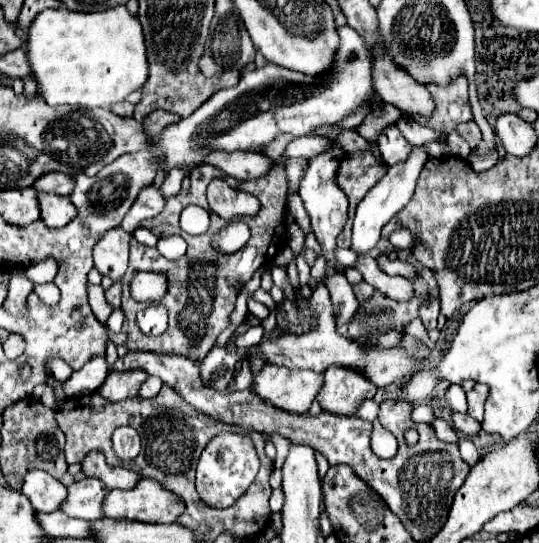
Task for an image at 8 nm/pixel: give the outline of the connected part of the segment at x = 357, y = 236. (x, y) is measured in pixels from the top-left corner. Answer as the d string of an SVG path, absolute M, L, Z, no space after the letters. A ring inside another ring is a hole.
M424 145L420 147L412 147L412 153L406 161L394 165L388 169L388 173L366 193L366 197L360 201L358 209L356 209L356 217L354 217L354 235L352 235L352 249L358 253L370 251L378 241L380 241L380 231L382 227L398 213L402 211L408 201L412 199L414 187L416 187L416 179L424 167L424 163L428 161L428 151Z

